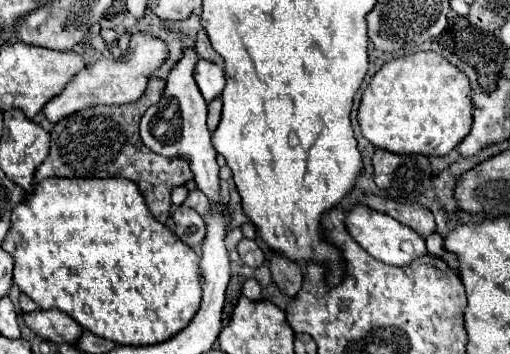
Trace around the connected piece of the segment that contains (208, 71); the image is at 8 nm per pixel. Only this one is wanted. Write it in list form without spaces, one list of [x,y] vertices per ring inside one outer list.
[[[202,58],[196,62],[194,80],[196,80],[206,102],[212,102],[214,98],[218,98],[222,94],[224,84],[226,84],[222,68],[218,64],[212,64],[212,62],[202,60]]]

